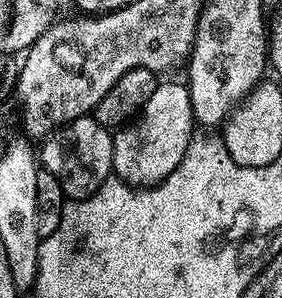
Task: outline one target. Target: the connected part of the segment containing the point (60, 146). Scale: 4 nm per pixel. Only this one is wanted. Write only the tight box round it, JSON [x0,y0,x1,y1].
[38,118,113,200]

